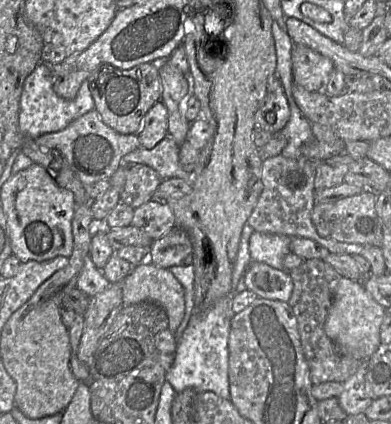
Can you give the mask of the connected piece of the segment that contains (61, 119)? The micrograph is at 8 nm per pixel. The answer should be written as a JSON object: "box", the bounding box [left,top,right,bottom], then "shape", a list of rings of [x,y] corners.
{"box":[19,62,95,139],"shape":[[[41,62],[26,77],[20,98],[19,131],[22,139],[37,139],[44,133],[56,132],[66,128],[71,122],[91,111],[95,103],[86,79],[74,99],[60,97],[53,89],[54,76],[51,66]]]}

